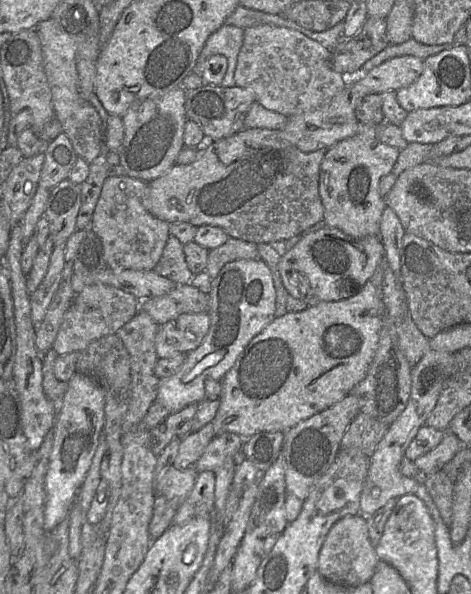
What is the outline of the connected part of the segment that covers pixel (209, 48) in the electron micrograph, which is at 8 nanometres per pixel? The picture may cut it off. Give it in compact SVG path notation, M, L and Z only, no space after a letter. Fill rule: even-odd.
M222 25L207 39L192 72L202 75L207 59L212 55L221 54L228 60L227 71L221 85L224 87L236 86L235 69L243 40L244 29L234 25Z

